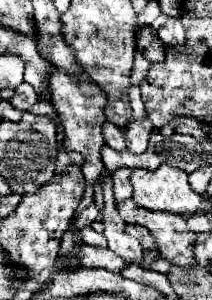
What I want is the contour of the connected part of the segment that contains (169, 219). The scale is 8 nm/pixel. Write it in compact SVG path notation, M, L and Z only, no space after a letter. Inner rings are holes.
M132 198L116 200L116 210L124 222L142 224L156 240L160 256L176 266L192 266L196 234L188 230L186 220L178 214L152 214L152 210L138 208Z

